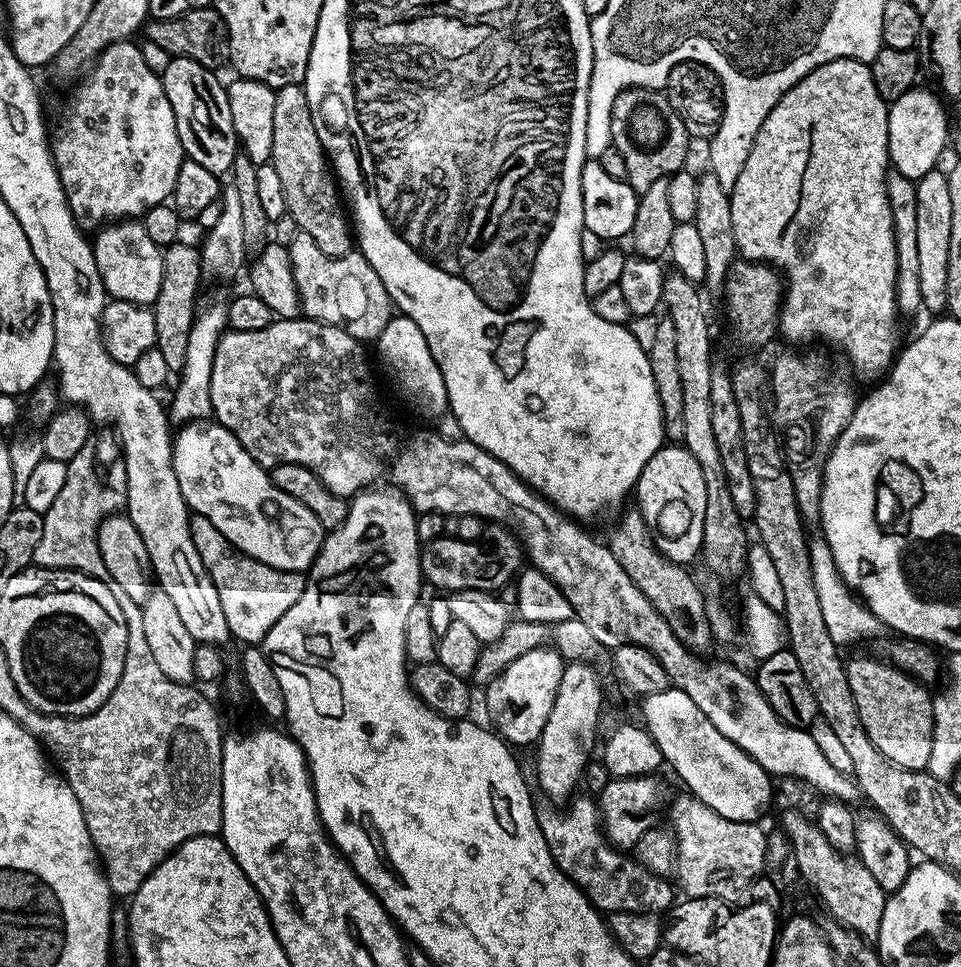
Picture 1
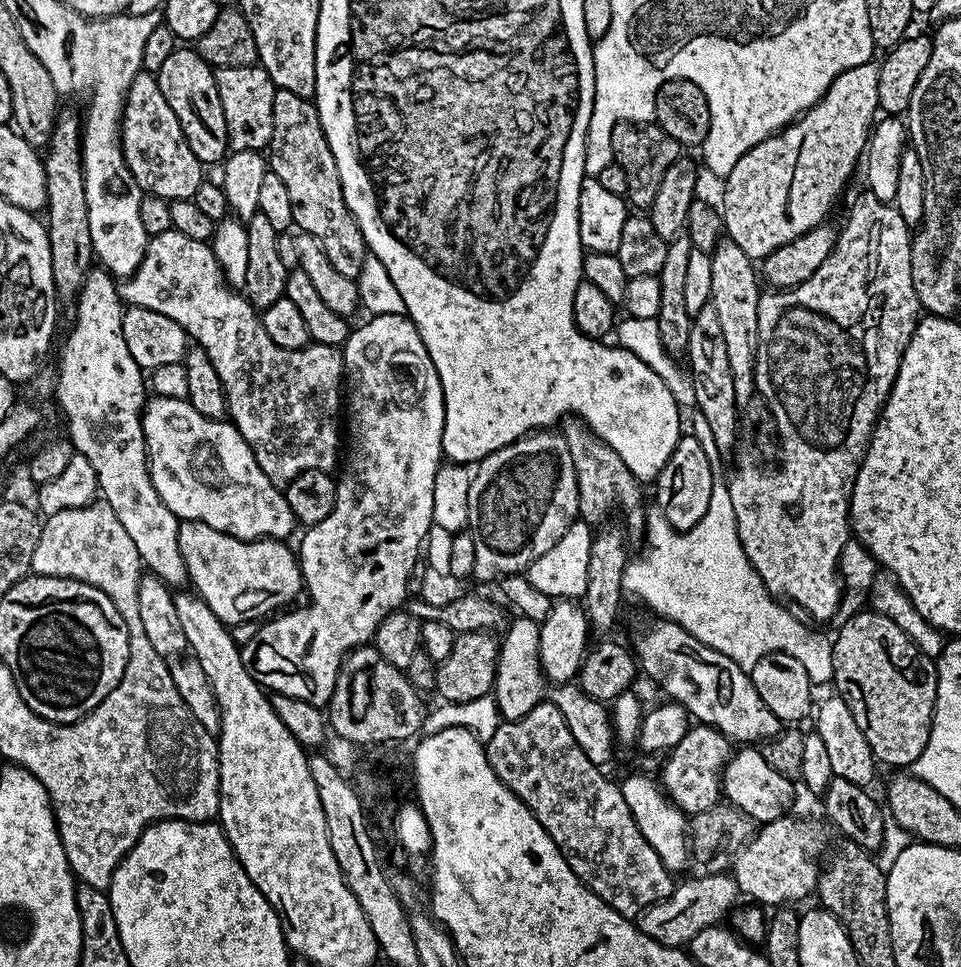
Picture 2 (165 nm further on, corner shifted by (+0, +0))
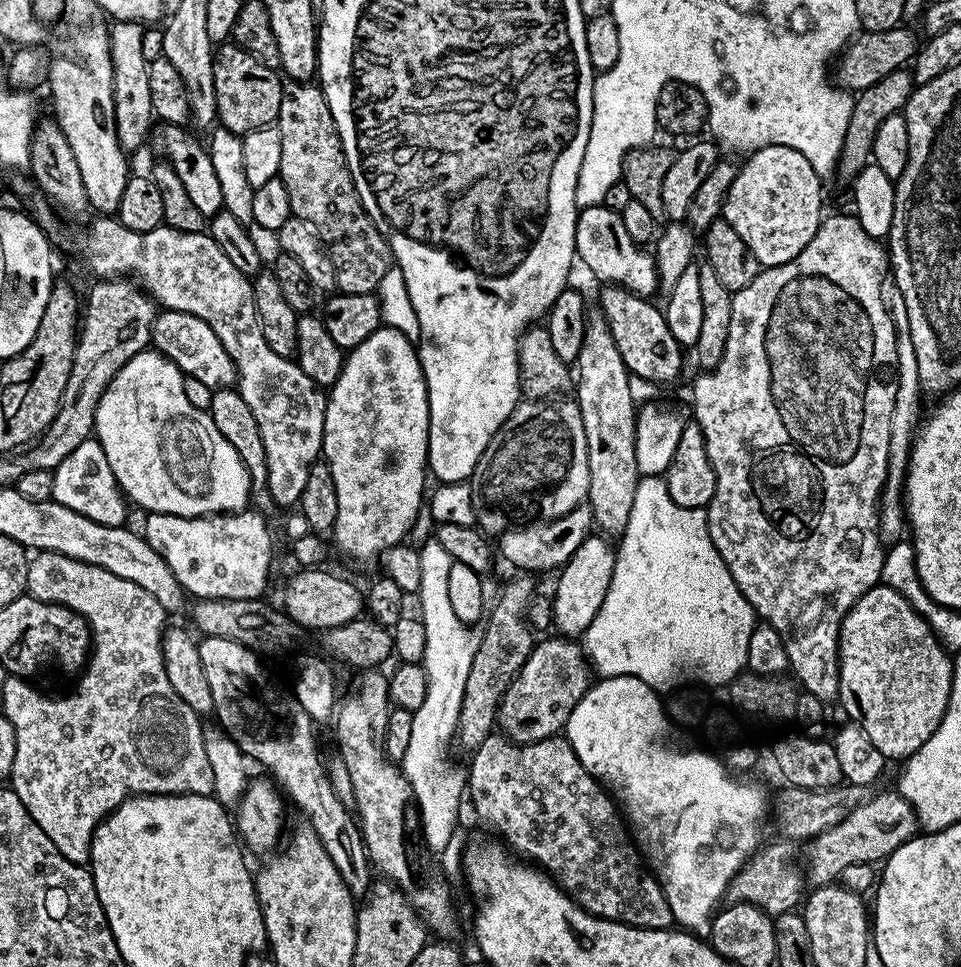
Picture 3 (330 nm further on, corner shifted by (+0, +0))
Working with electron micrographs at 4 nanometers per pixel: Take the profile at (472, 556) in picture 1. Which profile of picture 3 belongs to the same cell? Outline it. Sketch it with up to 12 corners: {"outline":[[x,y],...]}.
{"outline":[[572,398],[516,405],[470,477],[503,534],[588,499]]}

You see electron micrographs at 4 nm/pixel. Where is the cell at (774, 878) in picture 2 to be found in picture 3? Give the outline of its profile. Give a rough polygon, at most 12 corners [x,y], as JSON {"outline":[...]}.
{"outline":[[899,791],[865,799],[808,843],[811,887],[882,862],[917,833]]}

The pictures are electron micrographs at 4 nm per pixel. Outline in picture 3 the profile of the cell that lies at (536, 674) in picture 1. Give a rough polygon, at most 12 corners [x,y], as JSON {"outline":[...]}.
{"outline":[[589,534],[556,580],[557,633],[583,637],[594,622],[616,552]]}

